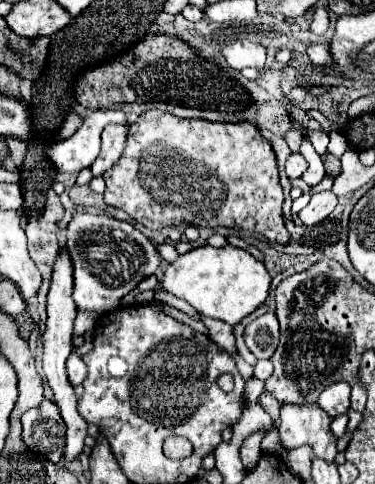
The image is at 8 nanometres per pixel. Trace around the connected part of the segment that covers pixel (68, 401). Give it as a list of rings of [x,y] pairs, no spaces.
[[[65,248],[59,250],[55,266],[53,266],[53,276],[51,276],[51,286],[47,292],[47,322],[45,322],[45,334],[43,334],[43,370],[47,376],[47,382],[55,394],[55,404],[61,410],[61,416],[67,424],[67,444],[65,444],[65,460],[73,462],[79,458],[83,452],[83,440],[87,436],[87,422],[81,418],[77,412],[77,402],[79,398],[75,396],[75,390],[67,378],[65,362],[71,352],[71,330],[73,330],[73,320],[77,316],[75,302],[71,298],[73,294],[73,260]]]

